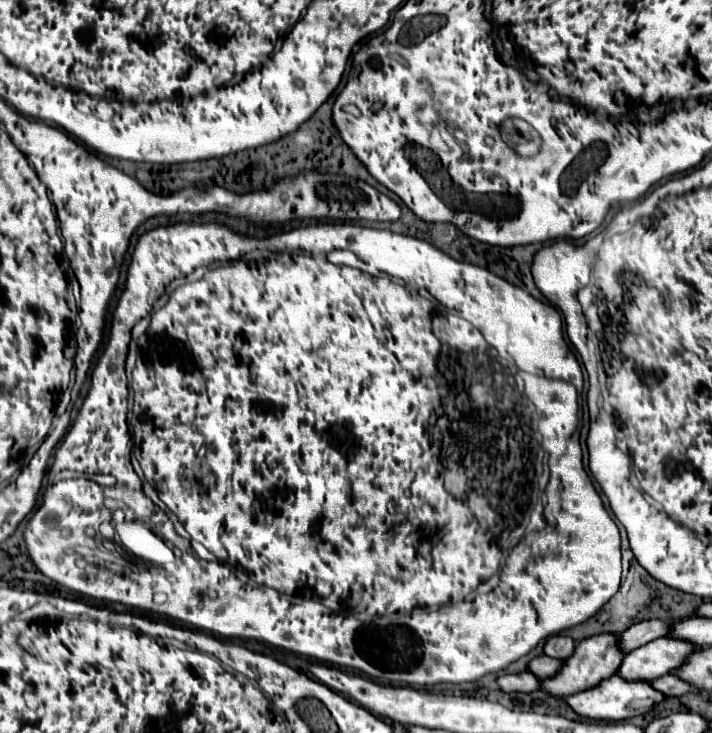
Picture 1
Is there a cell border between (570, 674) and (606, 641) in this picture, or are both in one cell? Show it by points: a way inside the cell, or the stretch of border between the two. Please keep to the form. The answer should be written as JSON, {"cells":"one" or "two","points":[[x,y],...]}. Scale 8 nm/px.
{"cells":"one","points":[[580,676]]}

